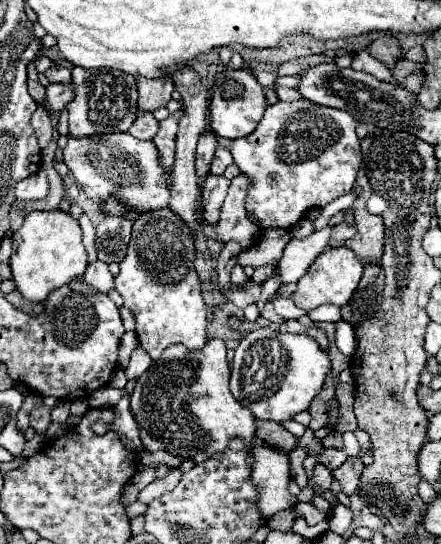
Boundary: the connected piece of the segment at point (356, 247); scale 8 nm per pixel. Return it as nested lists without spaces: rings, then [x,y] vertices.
[[[363,171],[356,179],[356,185],[361,188],[360,195],[356,197],[352,211],[354,211],[354,223],[356,223],[356,237],[352,241],[346,241],[346,247],[350,247],[364,263],[378,261],[382,257],[382,245],[384,245],[384,223],[380,215],[368,213],[366,202],[373,192],[367,176]]]

